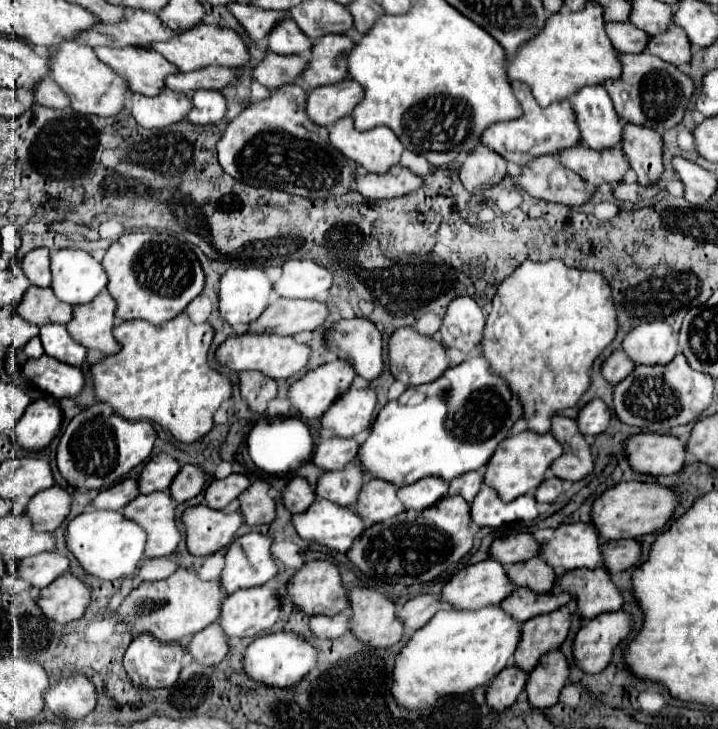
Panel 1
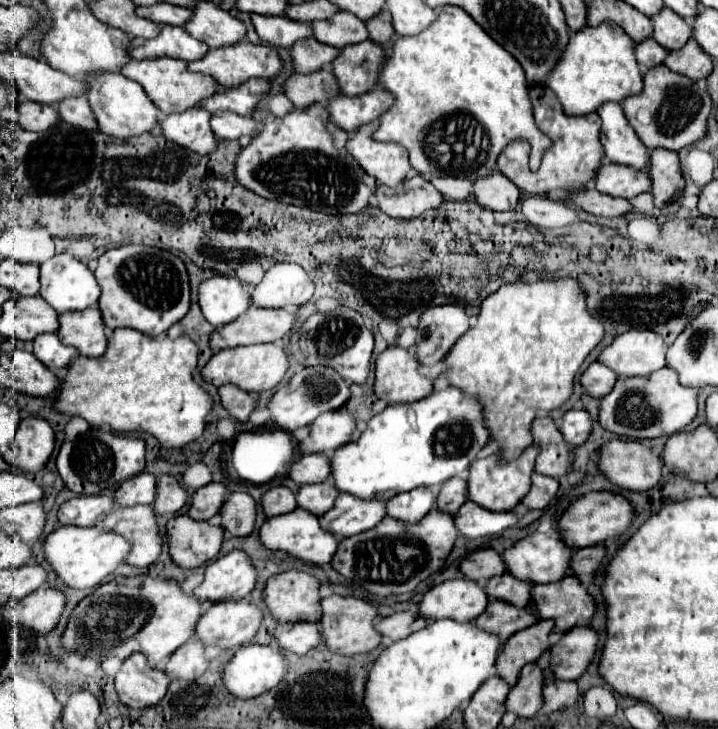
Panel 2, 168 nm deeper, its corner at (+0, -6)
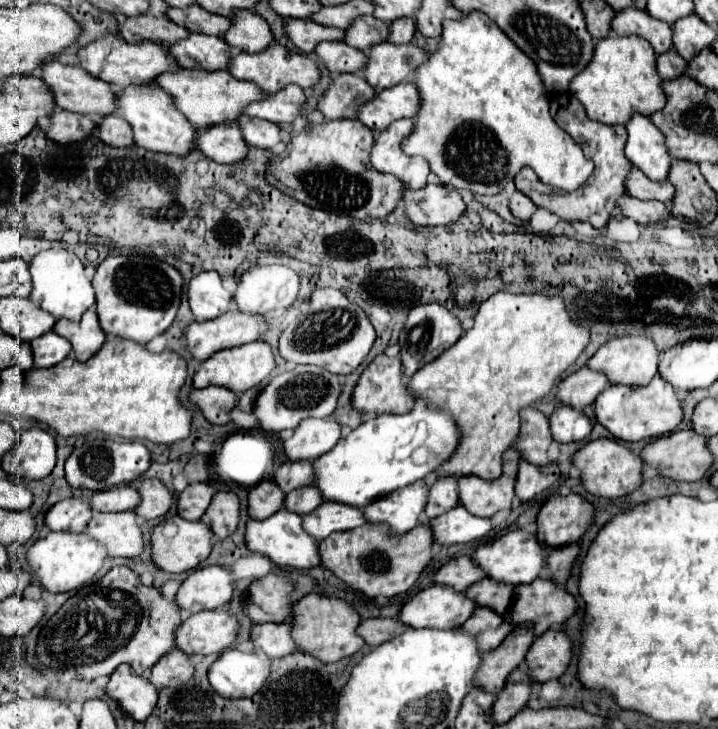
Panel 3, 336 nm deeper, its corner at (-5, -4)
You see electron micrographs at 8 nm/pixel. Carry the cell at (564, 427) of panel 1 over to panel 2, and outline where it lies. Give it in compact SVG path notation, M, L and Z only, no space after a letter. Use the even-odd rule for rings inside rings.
M549 416L535 418L531 424L531 434L535 446L539 446L535 472L553 478L561 478L563 474L567 474L571 470L571 460L567 454L567 444L555 422Z

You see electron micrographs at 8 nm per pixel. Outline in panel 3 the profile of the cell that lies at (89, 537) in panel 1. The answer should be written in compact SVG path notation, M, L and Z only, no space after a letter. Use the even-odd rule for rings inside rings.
M48 532L44 538L36 540L28 550L28 562L34 574L50 592L68 592L88 584L92 578L96 578L106 558L106 548L102 548L102 544L98 544L96 540L90 540L86 532Z

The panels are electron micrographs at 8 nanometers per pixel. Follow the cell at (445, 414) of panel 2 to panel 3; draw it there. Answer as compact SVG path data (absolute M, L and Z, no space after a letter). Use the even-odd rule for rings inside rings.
M418 400L406 414L380 414L366 420L330 452L316 458L316 486L324 500L364 508L372 500L414 484L416 480L432 478L440 466L454 456L458 444L460 432L456 420L446 410Z

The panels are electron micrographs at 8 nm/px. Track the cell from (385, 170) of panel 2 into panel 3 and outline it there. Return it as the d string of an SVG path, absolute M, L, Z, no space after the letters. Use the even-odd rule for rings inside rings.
M402 118L390 124L386 130L382 130L376 136L374 148L370 152L370 162L378 172L392 174L400 178L404 186L416 190L426 184L430 168L426 160L404 156L404 152L400 150L400 140L410 132L410 128L412 128L412 120Z

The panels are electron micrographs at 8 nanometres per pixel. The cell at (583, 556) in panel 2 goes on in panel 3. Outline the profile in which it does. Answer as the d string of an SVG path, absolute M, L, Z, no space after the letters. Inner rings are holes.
M578 544L554 548L548 556L548 570L550 570L552 580L556 580L560 586L564 586L570 578L570 572L572 572L572 566L574 566L578 554L580 554Z

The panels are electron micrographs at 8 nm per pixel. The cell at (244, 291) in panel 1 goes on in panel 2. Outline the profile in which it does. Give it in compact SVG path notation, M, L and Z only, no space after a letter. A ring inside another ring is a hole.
M213 276L199 284L199 306L205 320L219 328L241 316L251 302L249 292L243 290L243 284L237 278Z

